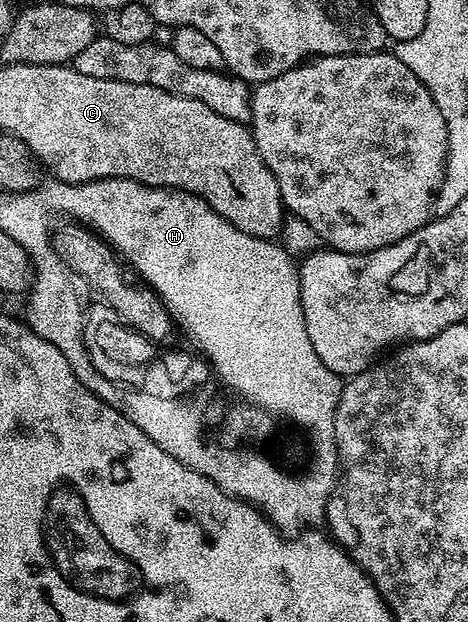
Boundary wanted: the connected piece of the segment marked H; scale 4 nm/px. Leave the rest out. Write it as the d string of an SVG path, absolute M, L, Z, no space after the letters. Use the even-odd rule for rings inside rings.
M112 178L112 186L100 186L100 194L104 194L104 226L116 226L116 234L112 234L112 238L116 238L116 243L111 245L111 249L122 252L122 256L124 256L124 260L126 260L126 266L128 266L128 270L132 272L134 280L146 280L146 284L152 289L152 294L158 296L158 308L160 308L160 312L166 316L168 326L170 326L172 330L180 330L181 335L186 339L187 345L189 342L189 344L192 345L210 365L212 365L213 372L220 377L219 382L218 379L212 378L212 376L202 376L202 384L198 384L198 386L195 386L193 389L190 388L190 384L188 384L189 388L180 388L180 386L174 386L174 388L172 388L172 386L168 384L168 400L160 400L160 398L158 398L158 400L156 400L156 398L154 398L154 400L148 400L148 398L142 400L142 396L138 396L138 398L136 398L138 402L132 402L134 408L128 408L128 410L134 410L134 412L126 412L126 398L124 398L124 400L118 398L118 402L112 398L108 402L111 406L113 406L113 404L118 404L118 410L123 412L131 422L138 424L138 428L142 428L142 432L146 432L146 436L150 436L150 440L154 440L154 444L158 444L158 448L170 452L170 456L174 456L174 460L186 464L194 472L198 472L202 476L214 480L214 484L218 484L218 488L222 488L226 493L232 495L233 498L240 498L244 502L249 502L250 505L256 507L256 509L259 510L277 530L283 532L285 535L296 536L305 528L319 527L316 525L324 518L324 509L328 506L328 497L331 496L332 489L334 489L335 486L338 486L338 459L336 456L336 441L334 440L334 416L336 415L336 409L338 408L338 400L340 399L342 378L341 375L330 372L330 368L326 368L326 364L322 364L322 360L318 360L318 352L314 352L314 344L310 344L310 336L306 336L306 320L302 316L302 304L300 303L300 271L293 256L282 247L279 241L269 240L267 238L255 238L246 232L242 232L238 228L234 228L234 224L230 224L230 220L226 220L218 212L214 212L214 208L210 208L208 202L203 202L198 195L192 194L188 190L169 190L166 186L143 186L141 182L135 182L129 178ZM142 402L148 402L148 404L150 404L150 406L146 406L146 412L144 412L144 408L138 408L138 404L142 404ZM208 414L213 414L214 417L220 418L221 430L204 430L204 425L208 422Z

